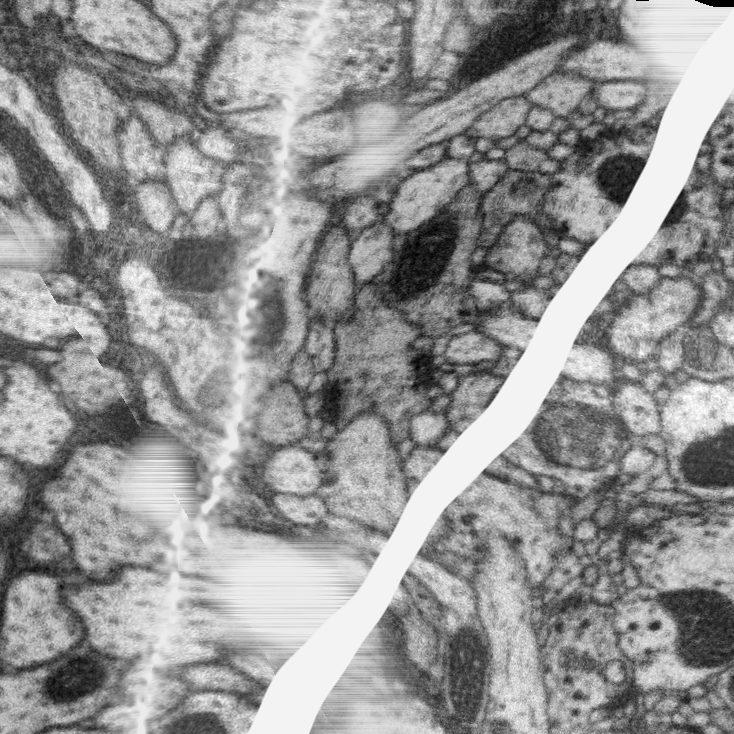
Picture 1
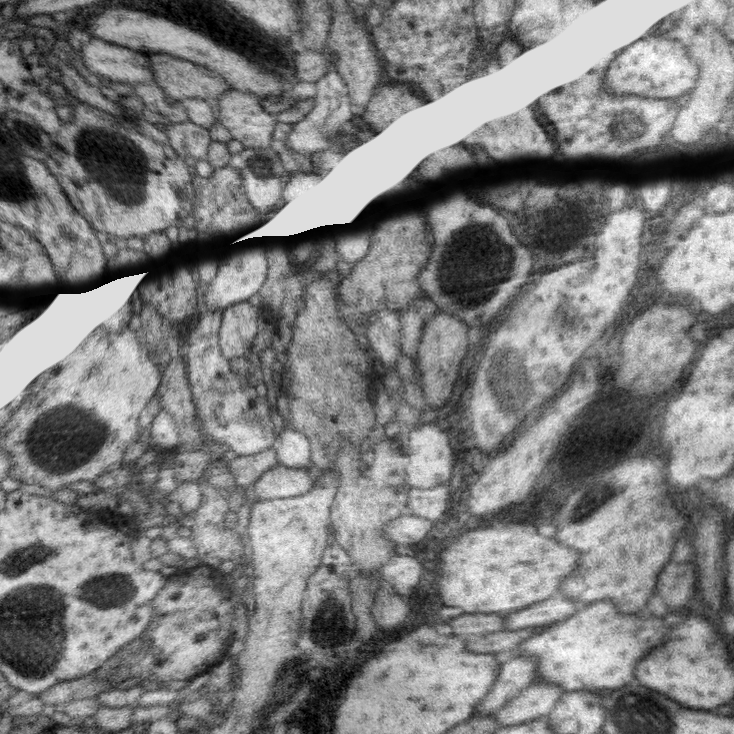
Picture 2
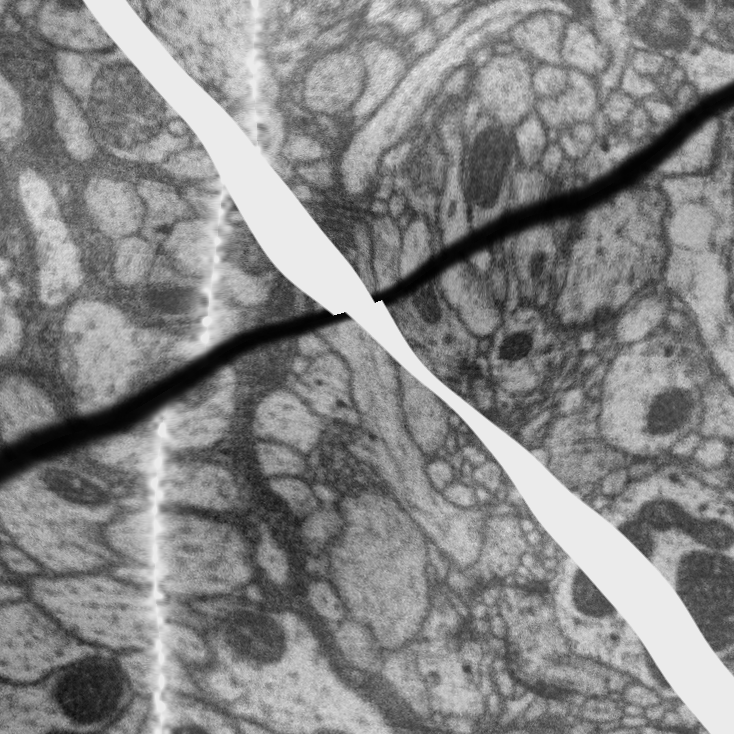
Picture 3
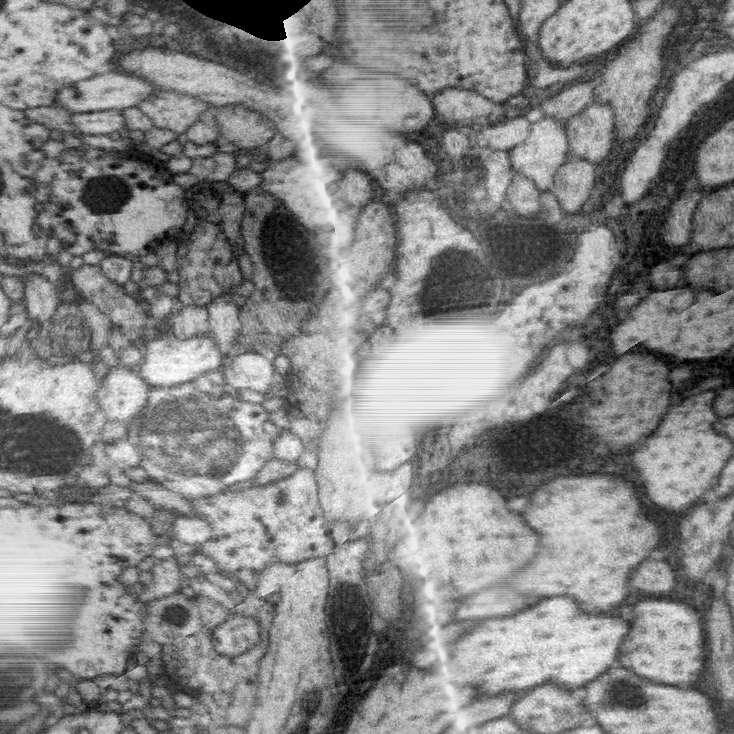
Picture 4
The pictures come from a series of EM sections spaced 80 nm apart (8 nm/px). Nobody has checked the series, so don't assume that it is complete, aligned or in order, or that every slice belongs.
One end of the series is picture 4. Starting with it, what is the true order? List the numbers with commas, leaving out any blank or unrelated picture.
4, 1, 2, 3

